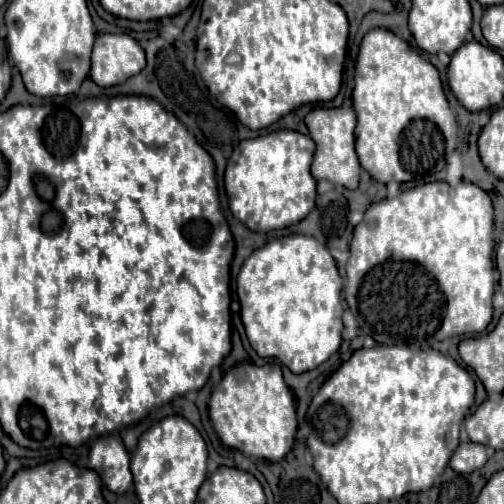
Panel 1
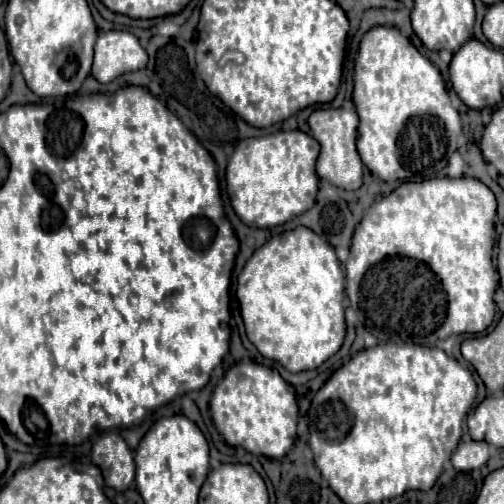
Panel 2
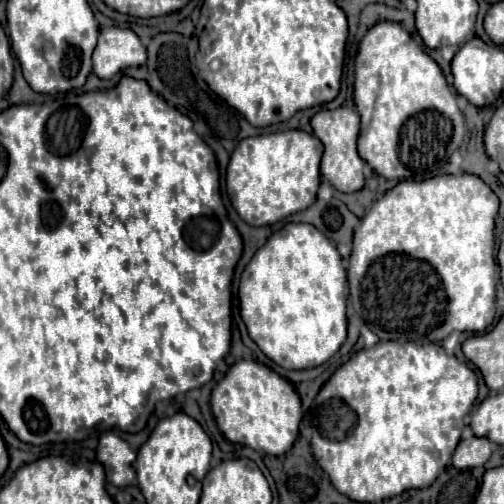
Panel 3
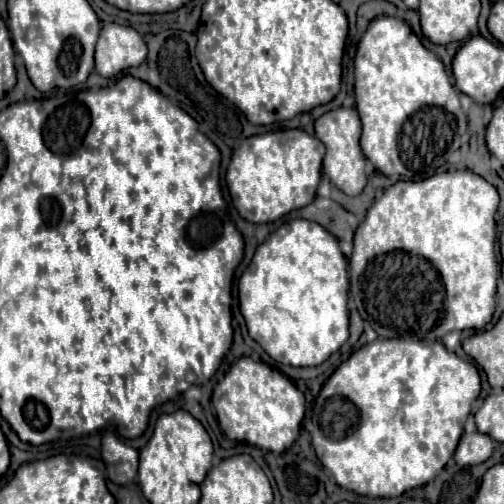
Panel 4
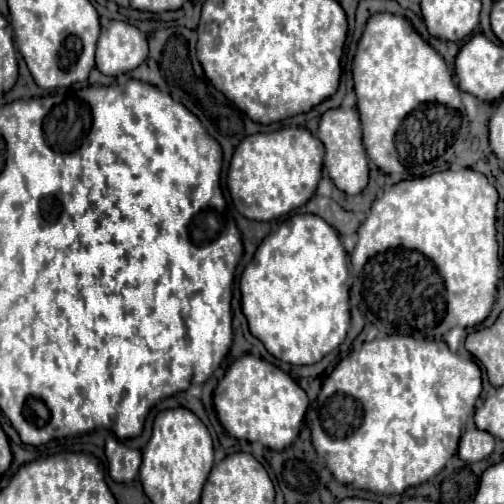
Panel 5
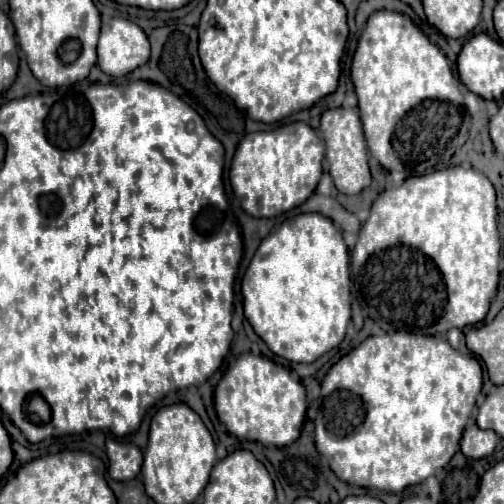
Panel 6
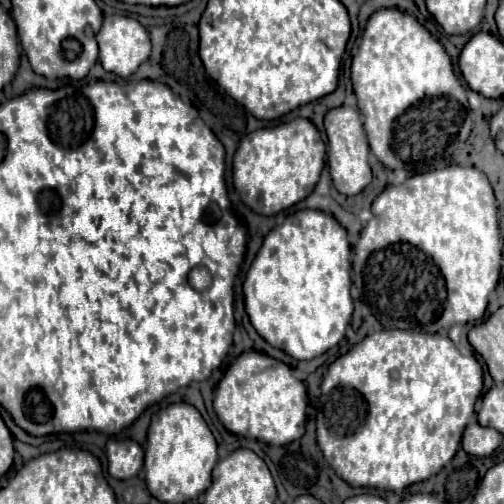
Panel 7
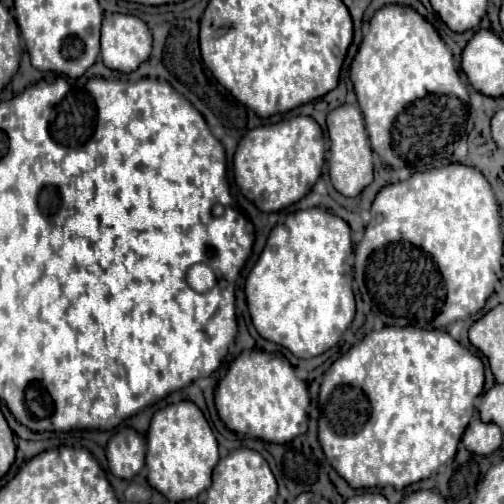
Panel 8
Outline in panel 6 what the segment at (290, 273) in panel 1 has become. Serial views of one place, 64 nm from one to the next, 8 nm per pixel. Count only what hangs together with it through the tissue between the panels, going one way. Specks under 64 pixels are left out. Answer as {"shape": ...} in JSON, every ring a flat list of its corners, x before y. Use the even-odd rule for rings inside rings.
{"shape":[[298,214,268,234,244,278,244,314,266,346,290,362,314,362,336,348,350,324,348,248,334,222,322,214]]}

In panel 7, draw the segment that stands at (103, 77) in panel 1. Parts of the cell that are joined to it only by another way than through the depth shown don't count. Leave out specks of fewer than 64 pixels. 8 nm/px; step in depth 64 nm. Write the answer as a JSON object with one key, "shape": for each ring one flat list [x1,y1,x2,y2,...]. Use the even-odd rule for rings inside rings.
{"shape":[[106,16,98,32,100,64,116,76,130,76,150,56,150,38,144,26,128,16]]}

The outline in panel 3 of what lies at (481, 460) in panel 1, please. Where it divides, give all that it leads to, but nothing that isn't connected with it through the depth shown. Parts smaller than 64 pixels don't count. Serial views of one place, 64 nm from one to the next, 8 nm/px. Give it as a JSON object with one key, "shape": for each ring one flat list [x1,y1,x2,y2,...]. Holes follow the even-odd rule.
{"shape":[[470,436,466,440,460,440,460,444,452,456,452,464,454,464,454,468,460,468,460,470,484,466,488,462,490,454,492,454,492,444,488,438]]}

